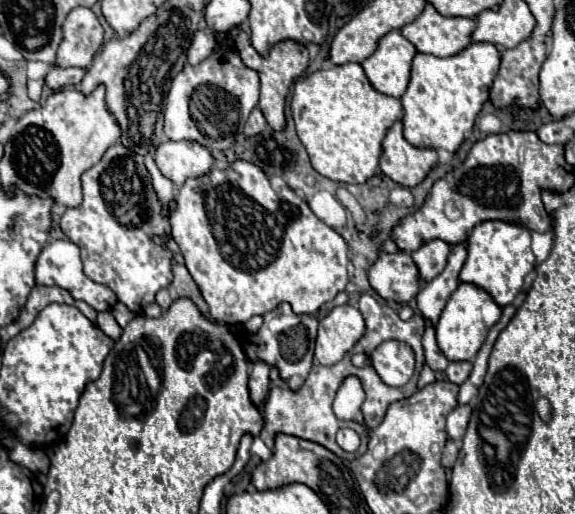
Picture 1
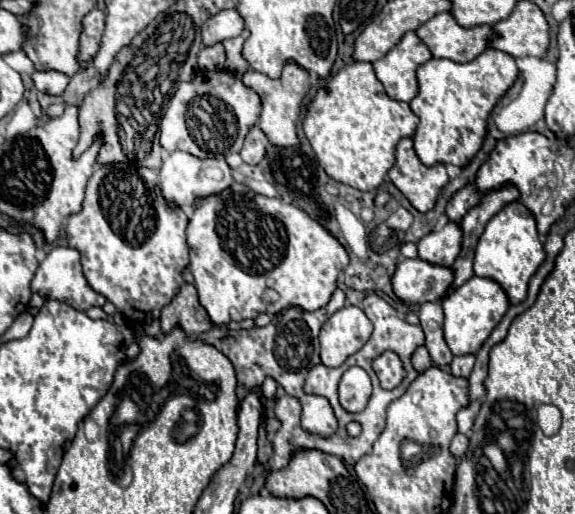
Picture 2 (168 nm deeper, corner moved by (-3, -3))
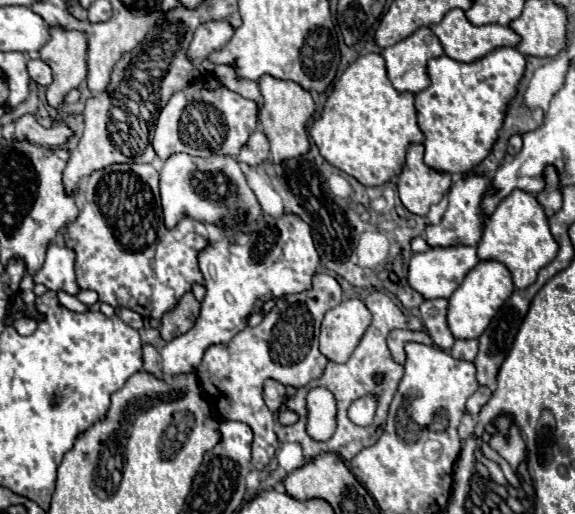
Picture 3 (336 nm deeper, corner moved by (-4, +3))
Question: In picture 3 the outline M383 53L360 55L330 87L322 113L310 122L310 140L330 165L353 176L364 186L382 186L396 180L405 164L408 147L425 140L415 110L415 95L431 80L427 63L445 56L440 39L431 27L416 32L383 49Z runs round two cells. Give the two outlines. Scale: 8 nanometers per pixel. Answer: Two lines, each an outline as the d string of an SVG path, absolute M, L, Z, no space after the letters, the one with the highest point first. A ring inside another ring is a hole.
M431 27L418 28L416 32L383 49L387 76L398 92L422 92L431 80L427 63L433 58L445 56L440 39Z
M380 54L360 55L330 87L322 113L310 122L310 140L330 165L353 176L364 186L382 186L396 180L405 164L408 147L425 140L415 110L415 95L398 92L388 79Z

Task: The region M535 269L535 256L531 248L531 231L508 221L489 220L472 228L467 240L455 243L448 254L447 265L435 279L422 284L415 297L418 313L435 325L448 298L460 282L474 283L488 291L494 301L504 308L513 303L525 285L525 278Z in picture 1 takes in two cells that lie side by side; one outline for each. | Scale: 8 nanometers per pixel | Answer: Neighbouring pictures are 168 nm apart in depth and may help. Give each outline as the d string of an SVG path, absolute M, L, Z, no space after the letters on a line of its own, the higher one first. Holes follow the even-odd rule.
M489 220L478 223L467 238L467 257L459 273L460 282L474 283L488 291L504 308L513 303L525 285L525 278L535 269L531 248L531 231L508 221Z
M467 240L455 243L448 254L447 265L435 279L422 284L421 291L415 297L418 313L435 325L448 298L460 284L459 273L467 257Z

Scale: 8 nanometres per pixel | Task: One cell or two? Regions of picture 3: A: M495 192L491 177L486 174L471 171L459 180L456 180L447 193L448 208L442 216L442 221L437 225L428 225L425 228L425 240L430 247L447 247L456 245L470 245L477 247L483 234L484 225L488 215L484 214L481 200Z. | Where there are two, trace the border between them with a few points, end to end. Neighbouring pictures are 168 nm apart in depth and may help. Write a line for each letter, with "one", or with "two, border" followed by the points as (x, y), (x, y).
A: one

